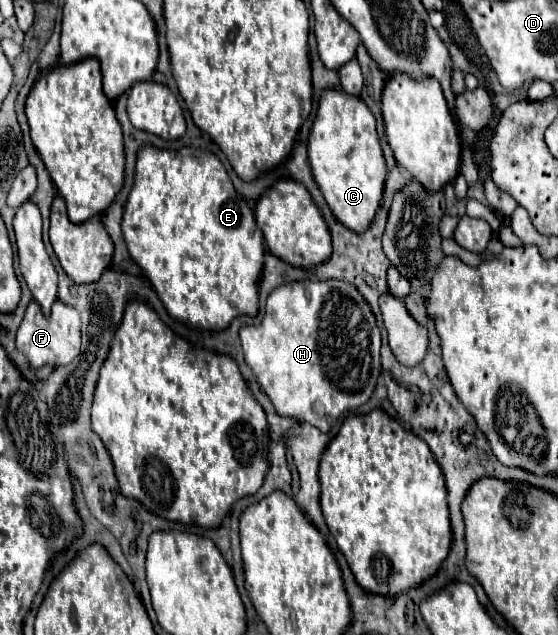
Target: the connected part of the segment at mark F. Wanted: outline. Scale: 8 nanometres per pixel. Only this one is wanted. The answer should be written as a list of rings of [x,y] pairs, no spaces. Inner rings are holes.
[[[58,299],[56,305],[52,305],[50,317],[46,317],[40,311],[40,305],[36,301],[30,301],[24,321],[18,327],[16,347],[18,347],[18,351],[22,351],[26,355],[26,359],[30,361],[30,365],[34,369],[38,369],[46,363],[52,367],[68,365],[74,357],[80,355],[80,313],[74,307],[68,307],[66,303],[62,303]]]

